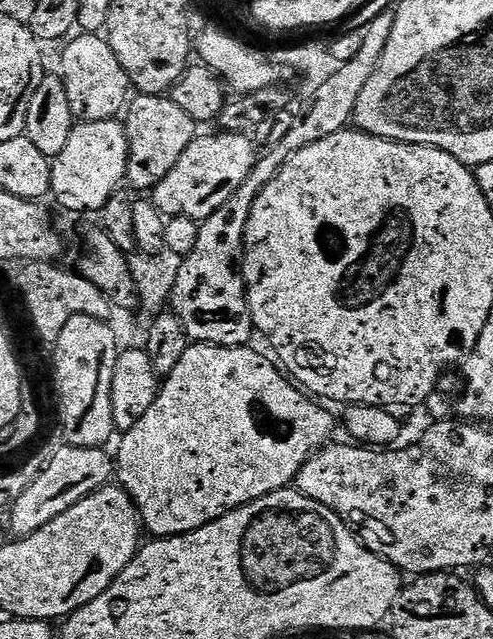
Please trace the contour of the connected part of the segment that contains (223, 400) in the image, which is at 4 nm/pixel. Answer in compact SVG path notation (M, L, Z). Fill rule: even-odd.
M194 342L187 349L187 353L179 357L179 365L175 365L175 369L171 369L171 373L164 376L161 392L155 397L155 405L147 409L147 414L141 418L139 425L135 425L135 429L126 431L120 436L121 444L118 445L117 451L115 450L115 479L137 506L144 530L150 536L164 537L191 533L223 517L228 511L239 509L264 495L286 490L296 480L299 469L303 469L303 465L312 457L314 451L330 442L329 434L333 431L332 413L324 411L321 408L324 406L316 398L310 397L296 382L291 381L290 376L268 354L260 355L251 348L249 345L220 347L214 343Z

